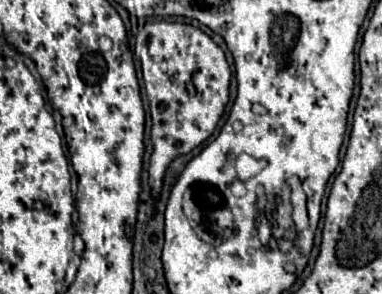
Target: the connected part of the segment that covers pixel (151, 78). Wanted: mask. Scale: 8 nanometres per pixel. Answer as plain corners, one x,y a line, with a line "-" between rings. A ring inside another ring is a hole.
176,21
146,23
136,37
136,55
142,61
152,111
154,151
148,167
148,185
152,197
158,199
170,163
190,153
216,129
230,95
230,67
224,51
204,31

